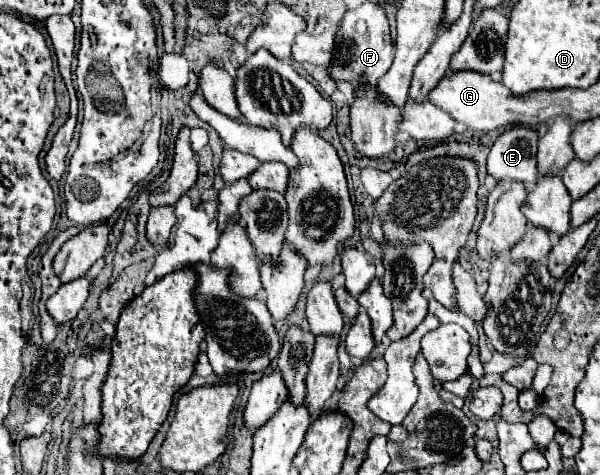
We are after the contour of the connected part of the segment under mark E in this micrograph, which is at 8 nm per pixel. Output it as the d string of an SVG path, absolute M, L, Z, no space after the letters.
M514 127L504 131L492 145L488 155L488 173L494 179L512 179L520 183L536 181L536 147L538 135L530 127Z

